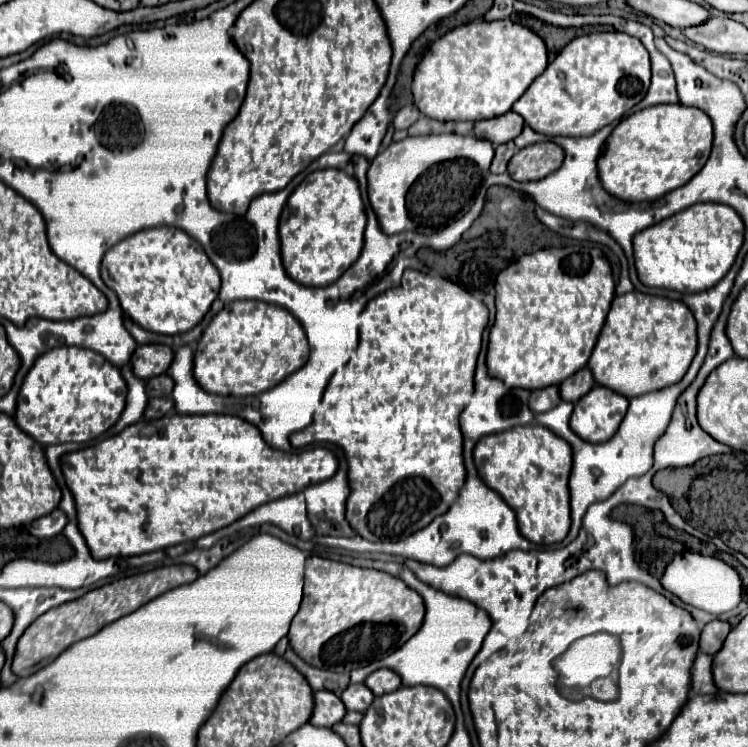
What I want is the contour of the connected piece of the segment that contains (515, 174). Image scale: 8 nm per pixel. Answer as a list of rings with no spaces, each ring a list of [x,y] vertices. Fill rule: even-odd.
[[[538,142],[518,150],[510,164],[508,174],[518,182],[540,180],[558,170],[564,162],[564,148],[556,142]]]

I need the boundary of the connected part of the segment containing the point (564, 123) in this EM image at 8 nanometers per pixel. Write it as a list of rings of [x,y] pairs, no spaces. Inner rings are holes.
[[[624,32],[586,34],[562,48],[512,110],[546,136],[590,136],[630,112],[646,96],[650,78],[650,54],[638,38]]]

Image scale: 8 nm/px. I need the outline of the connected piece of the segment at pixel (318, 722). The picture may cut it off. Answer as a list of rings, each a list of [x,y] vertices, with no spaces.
[[[316,692],[314,696],[314,714],[310,722],[314,726],[328,726],[332,728],[334,724],[342,722],[346,716],[346,706],[342,700],[332,694],[332,692]]]

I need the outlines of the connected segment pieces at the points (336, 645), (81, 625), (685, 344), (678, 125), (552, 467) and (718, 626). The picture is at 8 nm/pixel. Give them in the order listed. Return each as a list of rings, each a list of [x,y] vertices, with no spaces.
[[[310,556],[306,560],[304,600],[292,620],[288,638],[304,662],[322,670],[350,672],[396,652],[420,630],[424,614],[422,596],[400,578]]]
[[[172,564],[172,566],[156,568],[152,572],[144,572],[144,574],[136,574],[136,576],[128,576],[128,578],[104,584],[102,588],[96,588],[96,590],[84,594],[80,600],[74,600],[70,604],[62,604],[60,608],[54,608],[52,612],[46,612],[44,616],[40,616],[40,620],[36,620],[32,626],[28,626],[24,636],[18,640],[12,672],[20,678],[32,676],[44,664],[58,658],[74,642],[96,634],[106,624],[112,624],[118,618],[132,614],[140,606],[144,606],[150,600],[158,598],[160,594],[164,594],[172,588],[178,588],[182,584],[190,584],[196,578],[198,578],[198,570],[194,566],[190,566],[190,564]]]
[[[628,292],[614,298],[588,366],[598,384],[612,388],[626,398],[634,398],[680,382],[688,372],[696,350],[698,324],[684,302]]]
[[[684,104],[650,106],[624,118],[608,136],[606,152],[598,158],[602,186],[628,202],[656,200],[696,176],[710,158],[714,128],[700,108]]]
[[[528,424],[528,426],[516,426],[506,432],[484,436],[476,448],[474,448],[474,460],[476,468],[482,476],[482,480],[494,488],[506,504],[516,512],[518,528],[524,538],[528,538],[534,544],[556,544],[562,542],[570,530],[570,490],[568,490],[568,478],[572,472],[572,446],[550,432],[548,428],[540,424]]]
[[[712,620],[704,626],[702,630],[702,642],[700,642],[700,652],[706,652],[706,654],[716,654],[722,650],[722,644],[724,644],[724,638],[728,636],[728,632],[732,630],[732,626],[728,622],[722,622],[722,620]]]

